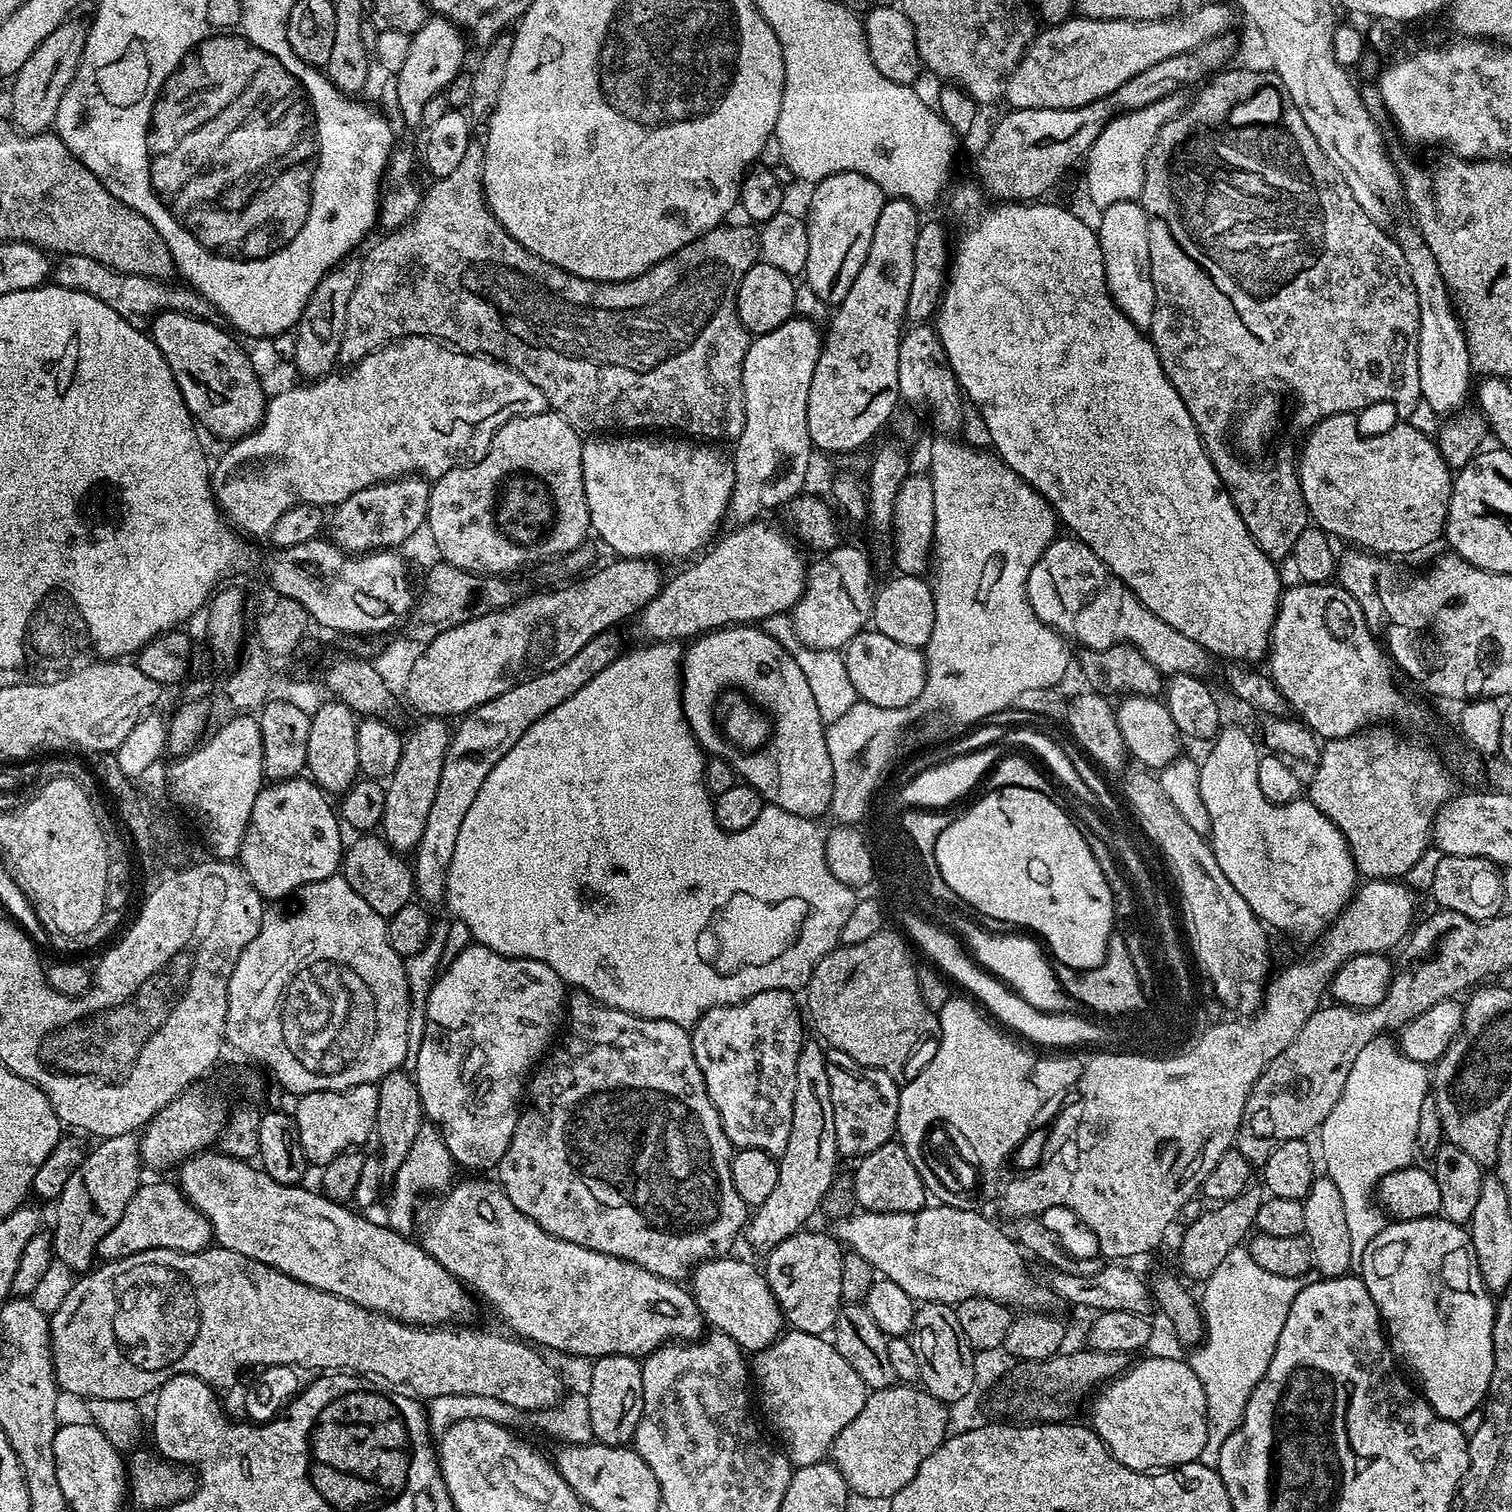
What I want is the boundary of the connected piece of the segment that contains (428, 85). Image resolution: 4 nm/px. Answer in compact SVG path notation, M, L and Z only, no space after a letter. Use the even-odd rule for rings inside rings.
M429 17L428 21L413 33L409 56L406 57L402 70L395 75L399 115L407 125L419 125L422 106L430 98L443 93L465 67L464 44L466 45L466 40L459 28L444 17Z

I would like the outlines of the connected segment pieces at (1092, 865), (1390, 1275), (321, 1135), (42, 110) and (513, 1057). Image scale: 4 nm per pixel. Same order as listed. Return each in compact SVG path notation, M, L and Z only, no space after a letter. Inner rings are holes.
M1010 786L997 792L985 791L984 797L973 806L969 812L964 812L960 817L952 818L949 825L942 830L941 836L937 840L936 856L938 868L942 878L950 890L959 890L962 896L967 896L967 901L971 905L980 905L984 914L1004 916L1004 919L1020 920L1021 924L1032 924L1032 928L1040 928L1048 940L1052 940L1052 948L1060 952L1060 960L1068 960L1068 966L1078 970L1087 968L1097 968L1108 956L1108 943L1110 942L1112 929L1116 925L1116 907L1110 886L1106 882L1106 874L1102 874L1102 866L1098 866L1098 858L1090 854L1090 846L1086 846L1086 838L1082 838L1080 833L1081 825L1075 824L1062 809L1055 803L1053 797L1038 790L1030 790L1022 786Z
M1443 1215L1385 1223L1384 1229L1376 1235L1374 1242L1370 1242L1370 1246L1366 1246L1366 1254L1362 1254L1358 1275L1363 1280L1366 1290L1370 1290L1370 1298L1374 1298L1374 1306L1378 1306L1393 1357L1401 1365L1404 1363L1416 1375L1417 1381L1415 1380L1415 1383L1429 1406L1442 1418L1457 1422L1466 1418L1466 1414L1470 1414L1470 1410L1481 1407L1487 1397L1488 1387L1492 1381L1492 1371L1494 1370L1492 1331L1496 1321L1496 1304L1494 1303L1493 1293L1489 1292L1486 1285L1484 1285L1484 1279L1478 1266L1478 1258L1474 1254L1469 1229L1456 1224L1453 1220L1445 1220Z
M363 1084L337 1092L306 1092L299 1097L294 1107L298 1134L302 1150L309 1165L329 1164L338 1154L359 1149L368 1139L373 1139L378 1114L378 1094L376 1084Z
M75 19L64 20L58 30L53 30L48 37L42 38L34 54L30 54L26 62L22 62L22 70L18 70L11 81L13 84L10 120L22 132L46 132L56 123L58 102L62 100L62 94L68 89L78 70L88 37L89 25L85 21L83 24Z
M472 942L469 948L464 948L456 957L447 961L446 967L436 977L434 986L430 990L428 1005L424 1011L424 1019L436 1029L425 1031L422 1050L418 1050L418 1066L414 1070L414 1079L418 1094L421 1096L423 1115L440 1129L442 1138L450 1150L453 1160L461 1169L464 1168L492 1168L500 1163L502 1154L506 1154L506 1146L510 1146L510 1138L514 1134L514 1126L518 1122L522 1111L522 1097L526 1092L526 1085L534 1069L541 1063L542 1057L553 1047L558 1033L562 1028L562 1021L566 1016L566 985L564 981L546 966L537 960L519 960L509 958L490 950L486 946Z

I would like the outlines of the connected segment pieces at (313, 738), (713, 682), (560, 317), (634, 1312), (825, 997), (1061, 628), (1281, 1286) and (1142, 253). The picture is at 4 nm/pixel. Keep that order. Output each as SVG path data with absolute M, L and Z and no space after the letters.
M329 700L311 717L305 769L313 783L329 795L343 795L359 777L357 725L355 712L337 700Z
M729 626L718 628L715 632L705 632L703 636L695 637L683 649L682 667L680 669L680 705L684 707L684 718L688 721L692 736L700 743L701 748L709 757L720 756L735 770L737 777L743 783L749 784L768 804L777 804L782 810L799 816L820 818L832 807L832 791L834 790L834 770L830 766L830 750L826 750L826 723L818 714L817 703L810 690L802 669L791 654L786 651L770 633L760 626Z
M472 143L470 148L466 150L466 155L462 158L462 163L456 167L451 174L433 179L431 183L432 185L430 185L429 188L427 185L426 191L423 193L420 208L417 210L415 216L413 216L404 227L397 228L384 234L384 237L382 237L365 256L362 256L360 260L360 277L356 280L354 294L350 294L350 306L346 306L346 326L342 334L342 346L340 347L339 358L339 363L341 365L351 366L357 364L359 360L366 358L371 352L377 352L380 348L385 348L385 346L390 343L404 339L405 336L431 336L461 352L491 356L493 360L498 360L502 364L510 365L515 372L522 374L522 378L526 378L526 382L534 382L534 386L538 386L538 390L542 390L542 394L548 400L548 408L551 409L551 411L560 413L561 416L566 418L566 422L570 422L573 428L584 434L604 434L609 430L663 430L668 434L679 434L681 437L695 438L700 442L724 442L720 440L735 442L736 439L740 437L742 434L742 426L746 422L744 391L742 390L742 382L740 379L742 378L742 362L746 358L746 350L750 343L750 333L744 329L742 322L738 318L736 291L742 282L742 278L746 274L746 270L750 270L750 266L754 266L760 260L760 234L751 223L743 222L744 224L732 224L733 222L728 222L719 228L710 230L706 234L702 234L702 238L690 242L690 246L682 246L682 250L670 254L670 258L666 258L662 262L658 262L650 270L638 274L638 278L630 278L622 282L587 280L586 278L578 278L574 274L570 274L566 270L562 270L558 266L554 266L542 258L538 258L538 254L526 250L526 246L522 246L517 240L510 238L510 234L506 234L506 230L500 225L498 218L494 218L494 214L488 209L488 203L484 201L484 150L479 143Z
M488 1180L456 1182L439 1200L440 1205L424 1224L424 1233L418 1236L419 1243L455 1280L459 1280L479 1299L481 1296L500 1315L509 1333L541 1349L553 1348L568 1356L587 1358L643 1358L663 1344L699 1340L705 1335L704 1315L698 1310L696 1300L687 1287L675 1280L658 1278L642 1270L642 1266L622 1258L578 1246L569 1240L554 1238L554 1234L542 1230L538 1222L526 1218L526 1214L522 1214L522 1210L518 1210L518 1206L506 1198L499 1183L492 1181L491 1184Z
M881 930L874 934L874 938L866 938L866 942L837 946L826 953L818 966L814 966L812 977L807 982L806 1012L810 1017L811 1027L812 1024L816 1027L815 1035L829 1049L837 1048L842 1050L842 1054L850 1054L854 1062L862 1062L862 1066L886 1070L886 1074L899 1077L906 1060L931 1033L928 1031L937 1027L938 1020L933 1009L922 1002L916 973L918 964L917 961L912 961L912 952L908 949L909 941L899 931L888 931Z
M1057 538L1052 545L1034 562L1034 570L1030 570L1028 579L1028 601L1038 618L1046 622L1053 630L1069 641L1077 640L1084 650L1101 652L1107 648L1113 648L1116 644L1131 644L1139 650L1155 668L1165 677L1178 674L1190 674L1191 676L1207 677L1208 671L1214 663L1213 657L1194 638L1186 638L1186 634L1178 634L1174 626L1166 626L1158 614L1151 612L1139 598L1126 587L1086 546L1081 540L1075 538Z
M1239 1246L1230 1250L1218 1268L1203 1281L1204 1297L1201 1295L1198 1303L1204 1314L1204 1338L1199 1346L1191 1349L1192 1356L1187 1357L1194 1374L1198 1374L1198 1382L1202 1382L1202 1390L1206 1390L1208 1429L1199 1463L1216 1467L1222 1442L1226 1442L1242 1422L1246 1402L1254 1386L1258 1386L1266 1374L1270 1358L1274 1358L1278 1334L1282 1334L1282 1325L1286 1323L1294 1298L1298 1298L1306 1286L1321 1279L1315 1270L1300 1277L1270 1274L1254 1262L1247 1247Z
M1136 200L1114 202L1099 215L1098 235L1102 246L1102 262L1112 300L1120 307L1122 314L1134 322L1134 326L1141 330L1151 329L1154 318L1154 286L1150 274L1148 216Z

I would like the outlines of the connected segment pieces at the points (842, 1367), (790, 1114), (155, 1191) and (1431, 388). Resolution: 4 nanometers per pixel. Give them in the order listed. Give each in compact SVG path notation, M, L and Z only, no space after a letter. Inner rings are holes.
M795 1330L785 1331L773 1344L751 1357L750 1380L758 1397L759 1411L760 1408L764 1411L777 1438L784 1443L782 1451L792 1463L793 1469L819 1464L831 1453L838 1434L842 1434L842 1430L850 1426L854 1418L858 1418L870 1391L862 1378L854 1374L854 1366L850 1366L850 1362L846 1362L846 1358L838 1354L831 1339Z
M787 988L766 990L740 1004L723 1004L706 1010L706 1014L702 1014L699 1022L690 1029L698 1070L702 1070L710 1102L714 1102L714 1110L718 1110L722 1130L726 1130L726 1138L733 1149L762 1150L777 1158L786 1150L786 1141L790 1138L790 1118L794 1118L794 1078L798 1074L798 1054L806 1039L806 1020L801 1005L799 1008L792 996L795 995Z
M141 1183L139 1190L130 1198L118 1226L102 1238L96 1251L101 1261L121 1260L142 1250L165 1248L179 1252L203 1252L213 1243L212 1227L205 1216L190 1204L175 1183Z
M1417 231L1406 232L1400 236L1403 257L1419 306L1419 346L1418 376L1419 390L1423 403L1431 410L1448 416L1463 407L1463 400L1470 392L1472 381L1469 362L1468 340L1464 336L1463 325L1454 309L1451 293L1445 286L1437 260Z

